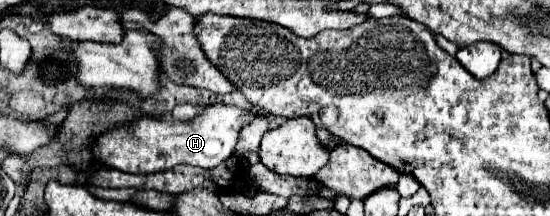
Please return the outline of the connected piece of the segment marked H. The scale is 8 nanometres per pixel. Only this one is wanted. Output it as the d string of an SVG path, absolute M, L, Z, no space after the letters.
M212 104L192 120L174 120L170 116L166 118L166 122L142 118L136 120L134 124L114 128L100 136L92 144L92 154L98 158L98 162L128 174L152 174L160 170L170 170L178 164L214 170L220 162L234 154L240 130L254 116L258 114L252 114L250 110L244 108Z

